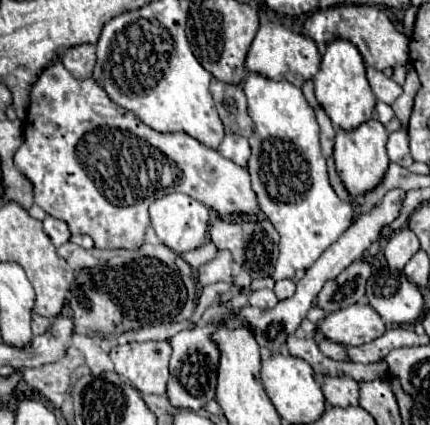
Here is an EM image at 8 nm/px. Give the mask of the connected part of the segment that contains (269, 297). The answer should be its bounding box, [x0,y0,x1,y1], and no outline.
[249,289,279,307]

